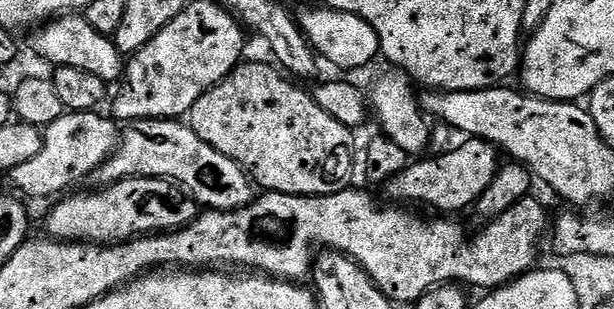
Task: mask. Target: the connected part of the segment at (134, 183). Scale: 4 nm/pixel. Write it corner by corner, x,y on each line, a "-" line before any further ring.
134,176
98,191
102,192
94,192
91,196
67,195
62,198
67,200
59,199
59,204
46,216
45,235
55,240
87,244
120,244
136,236
183,228
192,223
200,211
198,201
179,185
153,176

